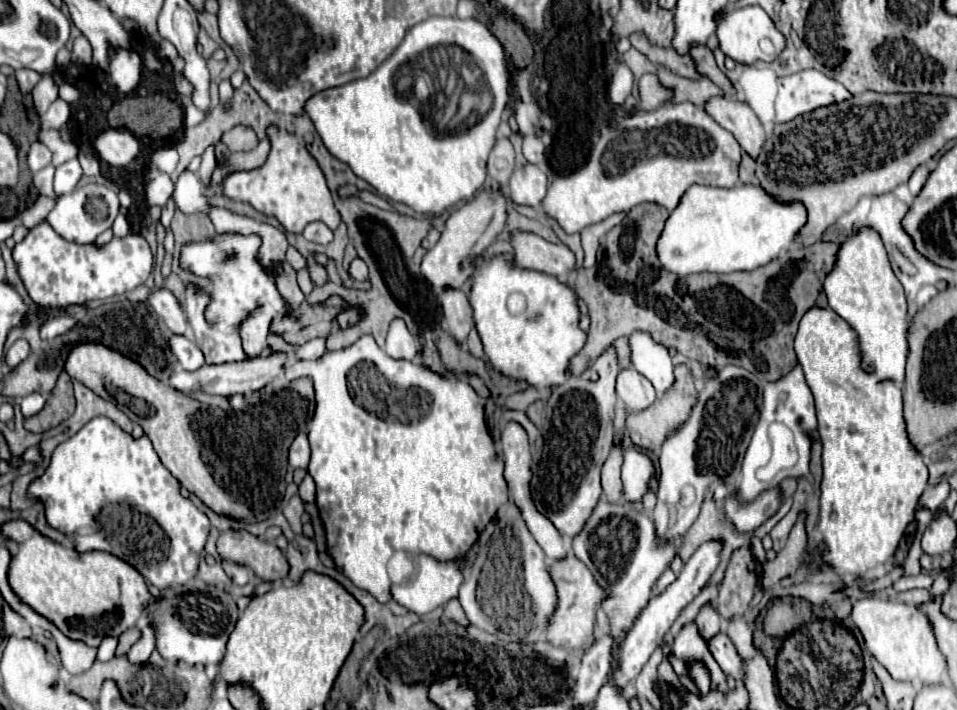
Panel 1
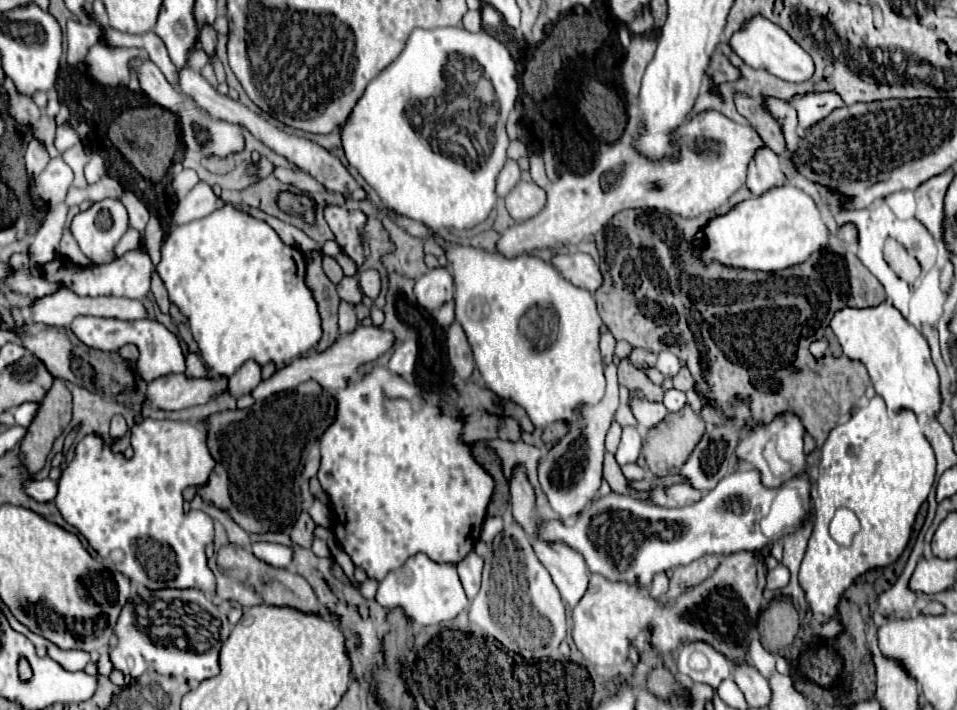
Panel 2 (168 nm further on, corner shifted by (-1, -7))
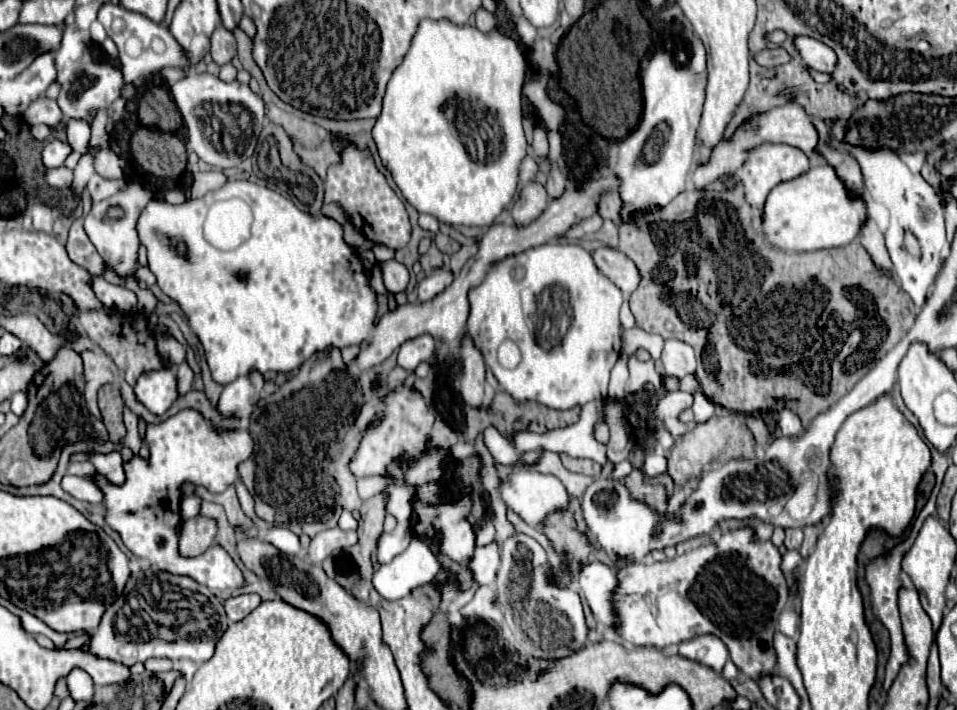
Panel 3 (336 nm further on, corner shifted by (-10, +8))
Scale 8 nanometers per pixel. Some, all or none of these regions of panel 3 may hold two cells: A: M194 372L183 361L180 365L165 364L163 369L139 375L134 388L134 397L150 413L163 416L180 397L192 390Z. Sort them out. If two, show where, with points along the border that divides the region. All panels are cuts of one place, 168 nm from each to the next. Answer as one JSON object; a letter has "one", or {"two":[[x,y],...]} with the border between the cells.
{"A":{"two":[[173,366],[172,370],[175,375],[178,398]]}}

